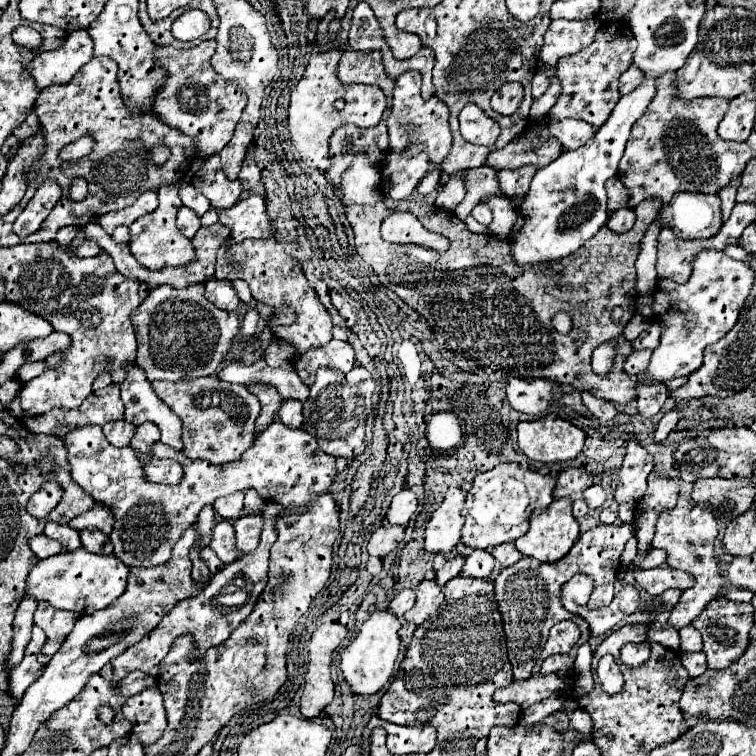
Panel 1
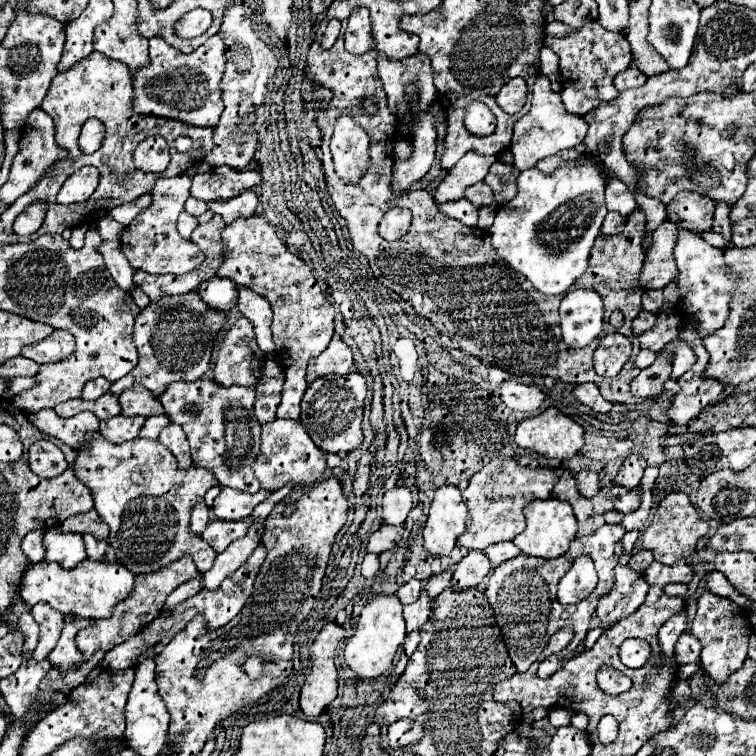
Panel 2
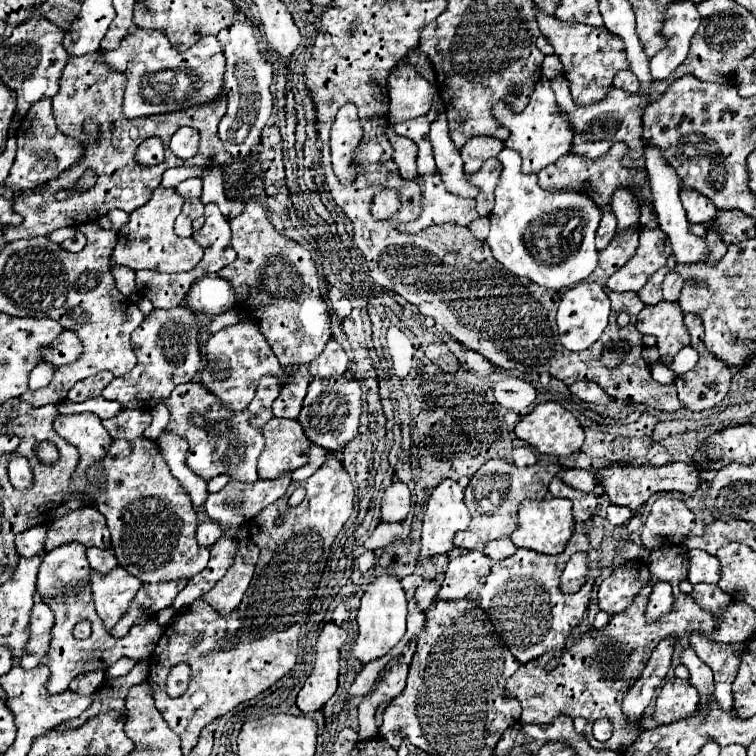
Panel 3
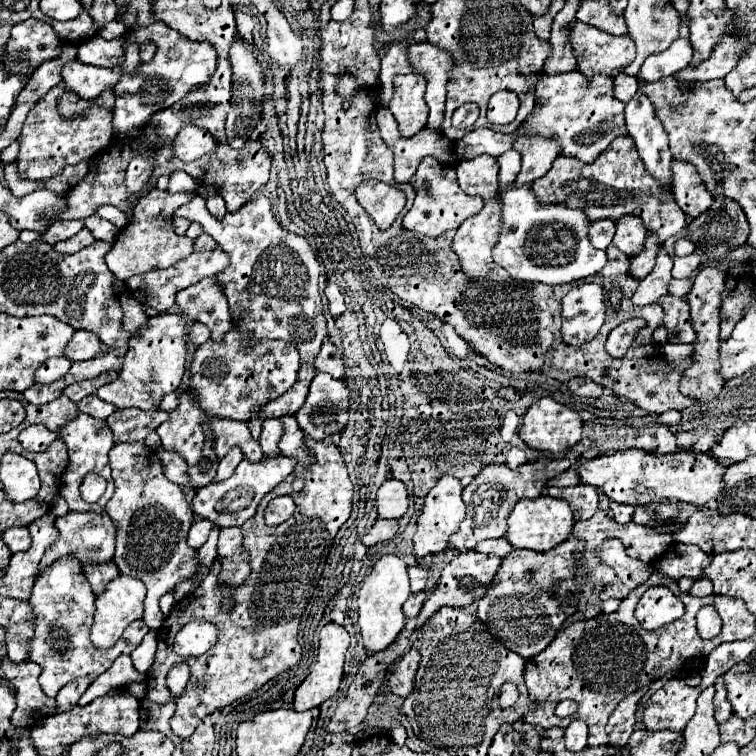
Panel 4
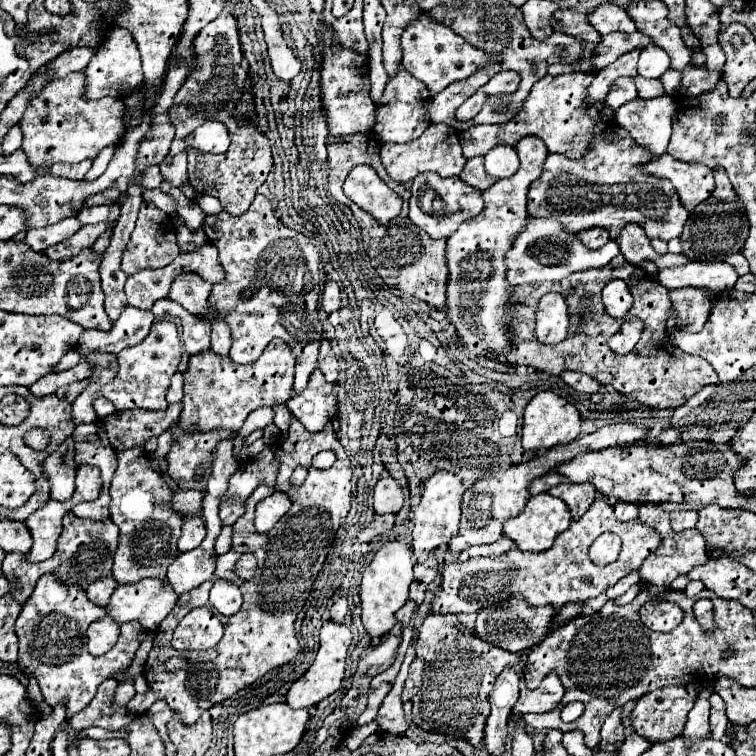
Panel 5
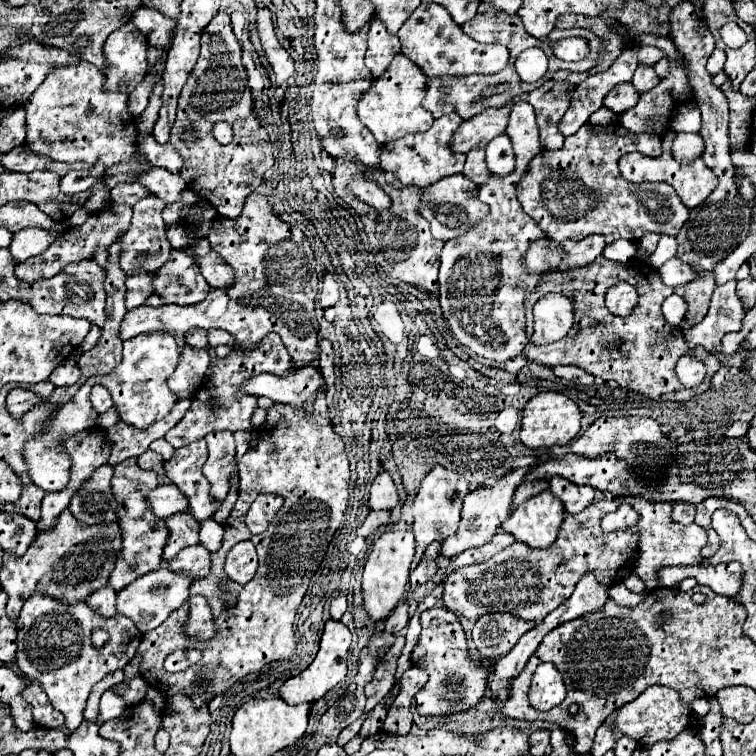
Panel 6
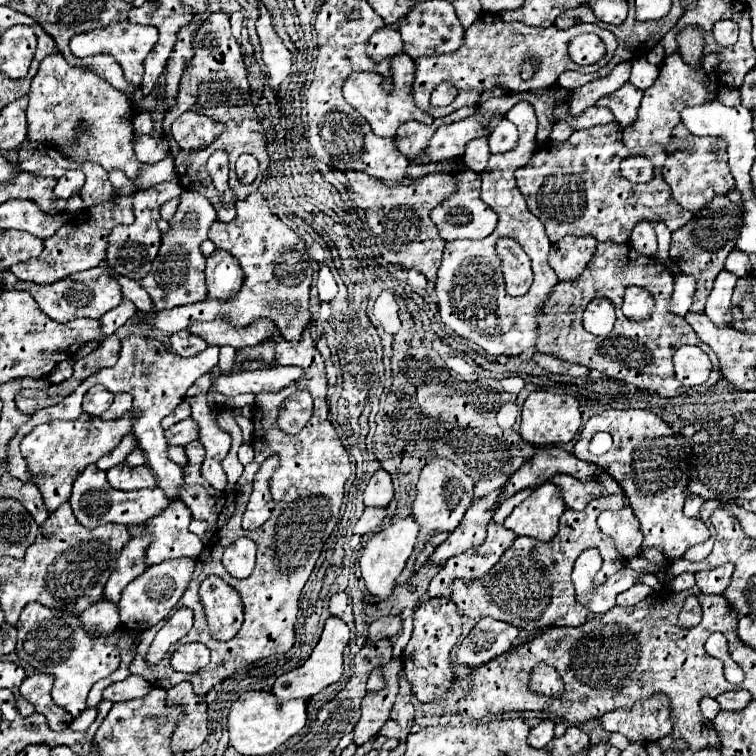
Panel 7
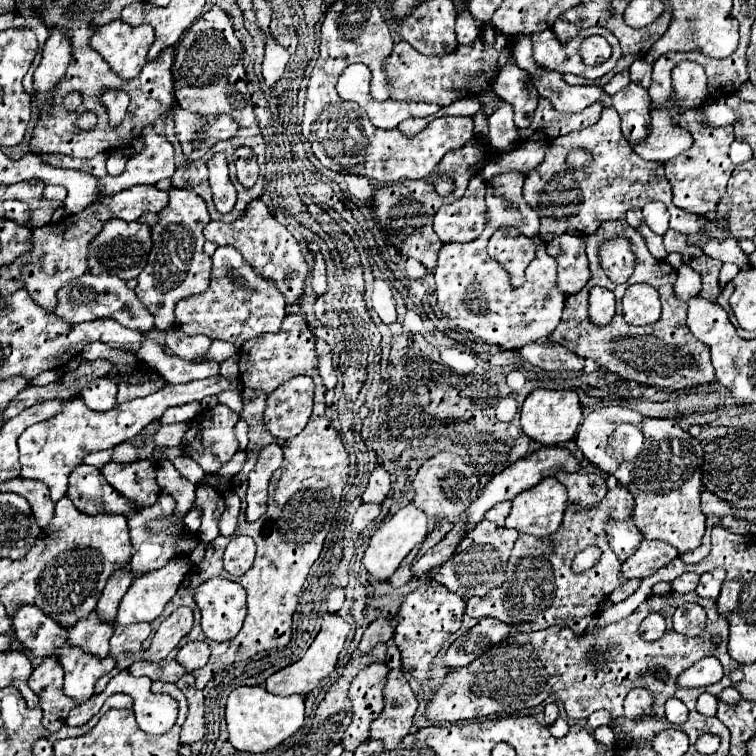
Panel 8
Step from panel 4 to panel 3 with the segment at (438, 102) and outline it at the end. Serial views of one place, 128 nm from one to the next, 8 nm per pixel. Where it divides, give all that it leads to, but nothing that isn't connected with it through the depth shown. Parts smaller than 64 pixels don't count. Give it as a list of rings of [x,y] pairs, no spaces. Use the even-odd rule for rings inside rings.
[[[440,108],[440,118],[430,128],[430,142],[434,148],[436,168],[440,172],[440,178],[444,182],[446,190],[450,190],[452,194],[462,196],[462,198],[476,198],[480,188],[470,184],[464,178],[460,154],[454,150],[454,144],[450,142],[450,136],[448,136],[448,122],[446,122],[444,108]]]

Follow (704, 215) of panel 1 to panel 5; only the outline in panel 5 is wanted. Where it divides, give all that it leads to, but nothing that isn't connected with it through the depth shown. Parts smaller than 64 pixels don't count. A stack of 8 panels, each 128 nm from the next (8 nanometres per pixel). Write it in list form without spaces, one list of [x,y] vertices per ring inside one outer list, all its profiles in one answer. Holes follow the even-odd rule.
[[[664,154],[656,162],[648,162],[644,170],[658,178],[668,178],[674,184],[682,206],[688,212],[692,212],[700,202],[704,202],[714,190],[714,174],[708,166],[686,164],[672,158],[670,154]]]

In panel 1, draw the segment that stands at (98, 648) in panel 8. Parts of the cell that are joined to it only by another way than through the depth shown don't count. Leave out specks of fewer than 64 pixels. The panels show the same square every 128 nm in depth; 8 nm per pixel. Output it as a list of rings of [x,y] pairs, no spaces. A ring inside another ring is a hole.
[[[88,528],[88,530],[82,530],[80,532],[80,540],[82,540],[82,546],[88,550],[88,552],[96,552],[96,554],[112,554],[112,542],[110,538],[96,530],[96,528]]]

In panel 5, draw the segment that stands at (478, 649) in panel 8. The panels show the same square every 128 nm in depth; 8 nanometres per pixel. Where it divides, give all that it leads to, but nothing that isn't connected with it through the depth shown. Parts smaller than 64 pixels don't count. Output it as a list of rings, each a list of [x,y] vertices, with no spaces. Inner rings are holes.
[[[512,596],[504,602],[486,606],[484,610],[478,612],[476,634],[478,634],[478,638],[482,638],[486,642],[492,642],[494,646],[500,646],[502,650],[524,652],[524,650],[530,650],[532,646],[540,644],[546,638],[546,634],[552,628],[552,620],[554,620],[556,612],[558,610],[552,608],[552,606],[532,608],[530,604],[526,604],[526,600],[522,596]]]

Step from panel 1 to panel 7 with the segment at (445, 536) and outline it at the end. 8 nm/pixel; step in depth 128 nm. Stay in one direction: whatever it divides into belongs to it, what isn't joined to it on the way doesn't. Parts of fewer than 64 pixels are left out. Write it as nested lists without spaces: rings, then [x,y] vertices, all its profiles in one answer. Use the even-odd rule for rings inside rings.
[[[434,458],[422,468],[422,474],[420,474],[420,480],[416,486],[414,508],[412,508],[412,516],[420,526],[420,542],[418,544],[428,542],[428,538],[436,532],[452,532],[460,524],[464,512],[468,510],[468,506],[474,500],[472,488],[474,488],[472,478],[466,476],[450,460]]]

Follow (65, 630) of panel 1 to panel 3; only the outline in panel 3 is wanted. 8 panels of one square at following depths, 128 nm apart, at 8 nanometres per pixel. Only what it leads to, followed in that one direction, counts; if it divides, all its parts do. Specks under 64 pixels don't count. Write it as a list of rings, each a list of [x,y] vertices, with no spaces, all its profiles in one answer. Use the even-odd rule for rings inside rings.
[[[36,600],[32,608],[32,622],[30,622],[30,642],[24,650],[22,666],[24,668],[34,668],[40,664],[42,656],[48,652],[48,644],[52,638],[52,628],[54,628],[54,614],[48,608],[46,602]]]

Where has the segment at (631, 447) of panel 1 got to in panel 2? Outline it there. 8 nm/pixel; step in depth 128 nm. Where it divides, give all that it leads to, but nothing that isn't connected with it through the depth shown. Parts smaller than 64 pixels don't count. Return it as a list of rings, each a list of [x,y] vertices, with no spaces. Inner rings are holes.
[[[630,454],[630,456],[624,460],[624,464],[622,464],[622,468],[618,470],[618,474],[616,474],[616,478],[614,478],[612,484],[622,486],[622,488],[638,488],[638,486],[640,486],[640,478],[642,478],[646,466],[648,466],[648,464],[646,464],[646,460],[644,460],[642,456]]]

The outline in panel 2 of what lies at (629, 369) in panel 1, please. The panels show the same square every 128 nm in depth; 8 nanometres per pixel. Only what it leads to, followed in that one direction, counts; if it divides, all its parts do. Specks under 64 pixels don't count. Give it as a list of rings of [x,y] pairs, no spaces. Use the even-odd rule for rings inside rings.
[[[640,350],[638,356],[636,356],[636,360],[634,360],[634,366],[640,368],[640,370],[644,370],[644,368],[652,366],[654,360],[656,360],[656,354],[652,350]]]

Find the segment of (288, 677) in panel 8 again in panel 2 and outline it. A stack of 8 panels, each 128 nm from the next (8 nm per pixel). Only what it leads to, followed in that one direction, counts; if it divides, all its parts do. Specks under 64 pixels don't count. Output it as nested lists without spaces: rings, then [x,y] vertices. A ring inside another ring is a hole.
[[[328,622],[312,644],[312,672],[300,692],[300,708],[308,718],[322,714],[324,708],[336,698],[338,676],[334,656],[342,640],[346,640],[344,628]]]

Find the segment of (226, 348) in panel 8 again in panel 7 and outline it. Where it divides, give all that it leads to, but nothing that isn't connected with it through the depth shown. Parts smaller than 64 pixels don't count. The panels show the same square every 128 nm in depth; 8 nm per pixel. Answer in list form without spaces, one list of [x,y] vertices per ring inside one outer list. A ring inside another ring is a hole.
[[[140,334],[126,336],[122,340],[120,360],[116,362],[116,366],[100,370],[98,374],[92,374],[68,398],[64,398],[60,404],[48,406],[48,408],[42,408],[42,410],[34,412],[32,418],[28,420],[28,424],[24,424],[24,426],[32,426],[32,430],[34,430],[38,424],[52,422],[52,420],[76,420],[82,414],[82,396],[94,384],[106,384],[108,390],[114,392],[114,394],[128,392],[134,398],[134,404],[130,408],[130,412],[134,414],[132,432],[138,438],[140,448],[146,452],[148,466],[154,470],[154,474],[158,478],[158,486],[164,488],[170,498],[178,498],[178,490],[182,486],[182,468],[178,464],[174,464],[166,454],[168,442],[164,438],[164,430],[160,426],[160,420],[164,416],[168,416],[178,406],[178,402],[182,402],[182,398],[186,396],[186,390],[200,376],[204,376],[218,364],[218,350],[220,350],[218,346],[208,346],[196,358],[180,358],[178,354],[170,352],[168,346],[164,346],[164,342],[160,342],[160,340],[146,338],[146,336],[140,336]]]

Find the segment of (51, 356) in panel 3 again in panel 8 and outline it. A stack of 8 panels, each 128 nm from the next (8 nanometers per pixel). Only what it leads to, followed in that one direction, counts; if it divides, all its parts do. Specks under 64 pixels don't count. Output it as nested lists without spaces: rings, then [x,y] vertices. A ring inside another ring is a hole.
[[[252,200],[246,208],[246,212],[232,224],[224,222],[210,222],[204,228],[204,236],[210,242],[216,242],[218,246],[230,244],[234,246],[244,260],[266,280],[272,280],[276,288],[286,298],[286,308],[300,304],[300,298],[304,294],[304,280],[308,276],[308,264],[304,260],[304,254],[296,242],[296,238],[270,214],[268,206],[262,200]]]

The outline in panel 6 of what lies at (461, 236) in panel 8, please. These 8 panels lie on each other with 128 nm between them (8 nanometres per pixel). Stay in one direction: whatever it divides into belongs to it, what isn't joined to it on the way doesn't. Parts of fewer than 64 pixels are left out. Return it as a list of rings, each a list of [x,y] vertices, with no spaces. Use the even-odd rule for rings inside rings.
[[[462,174],[442,178],[440,182],[422,188],[422,198],[420,198],[418,210],[430,222],[432,236],[438,240],[444,240],[444,242],[464,234],[468,228],[472,228],[476,224],[476,220],[480,220],[480,218],[484,218],[484,214],[488,214],[488,206],[478,200],[478,188],[474,186],[474,182],[470,182]]]

